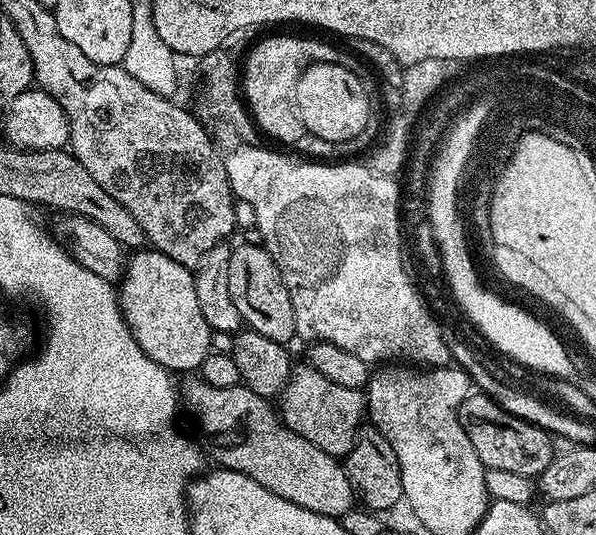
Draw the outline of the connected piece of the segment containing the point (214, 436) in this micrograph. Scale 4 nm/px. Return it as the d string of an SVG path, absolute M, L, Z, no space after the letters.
M199 377L186 379L189 380L185 384L180 384L179 399L184 410L186 407L190 417L197 422L204 454L208 458L210 455L217 462L214 464L227 471L243 473L243 477L251 477L251 481L259 481L259 485L263 485L263 489L271 489L275 497L283 497L283 501L291 501L291 505L303 505L303 509L311 509L311 513L337 519L354 510L355 492L351 481L345 476L344 466L334 456L323 453L319 445L311 445L307 437L299 437L299 433L295 433L286 423L281 422L274 404L268 398L253 393L242 385L231 389L215 389Z

